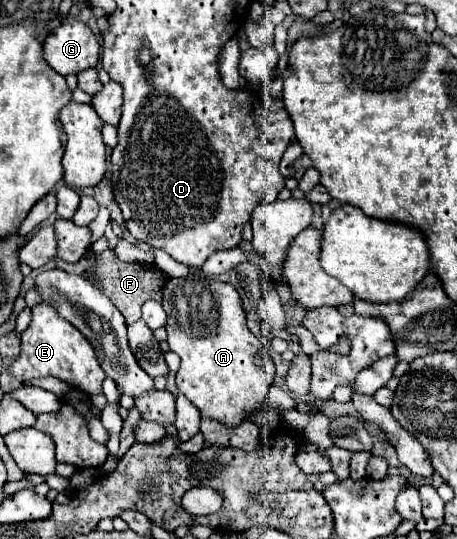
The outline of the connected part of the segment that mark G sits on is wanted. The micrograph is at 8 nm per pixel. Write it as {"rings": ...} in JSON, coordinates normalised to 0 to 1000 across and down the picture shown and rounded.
{"rings":[[[177,37],[133,41],[94,78],[103,119],[133,141],[208,126],[217,115],[217,74]]]}

